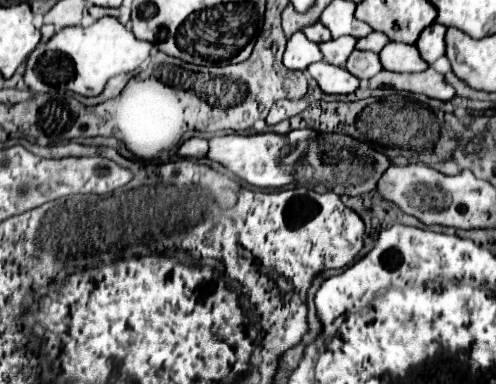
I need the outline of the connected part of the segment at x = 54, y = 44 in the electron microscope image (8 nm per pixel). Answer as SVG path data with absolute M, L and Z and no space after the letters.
M100 18L82 28L62 28L46 44L38 44L24 66L24 82L32 92L70 90L80 96L98 96L112 76L134 72L148 60L152 44L138 40L116 18Z

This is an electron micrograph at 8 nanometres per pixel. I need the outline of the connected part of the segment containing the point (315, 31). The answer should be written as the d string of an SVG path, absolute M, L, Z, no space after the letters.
M320 22L310 24L310 26L304 26L302 32L304 32L304 36L306 36L308 40L312 40L312 42L324 42L324 40L330 40L328 30L324 30L324 26L322 26Z

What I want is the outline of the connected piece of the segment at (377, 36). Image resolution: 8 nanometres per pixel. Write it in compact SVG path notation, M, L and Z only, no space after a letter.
M370 32L364 38L356 40L356 48L358 50L372 50L372 52L380 52L380 48L384 48L384 44L388 44L390 40L386 36L382 36L382 32Z

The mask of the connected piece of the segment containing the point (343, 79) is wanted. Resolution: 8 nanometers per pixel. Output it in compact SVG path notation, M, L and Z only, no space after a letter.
M316 62L310 64L306 70L318 82L324 94L350 94L360 86L360 80L356 80L356 76L352 76L346 68Z

